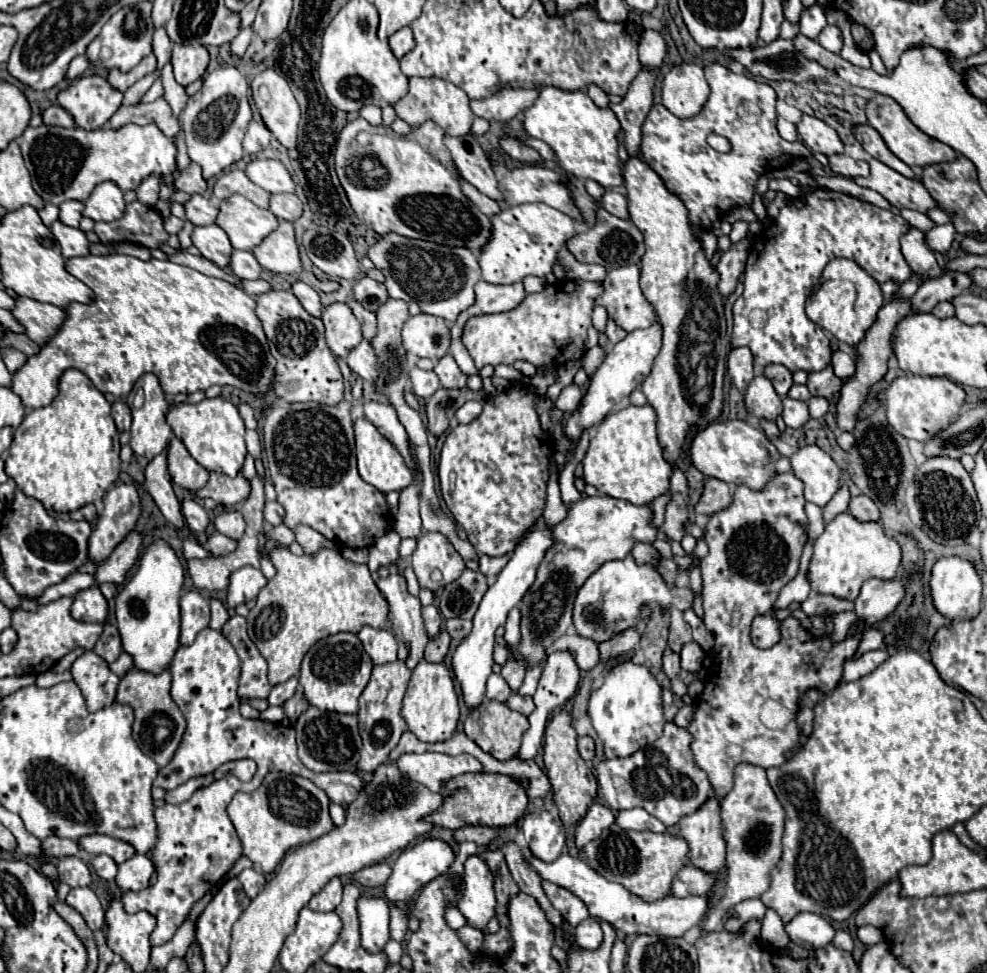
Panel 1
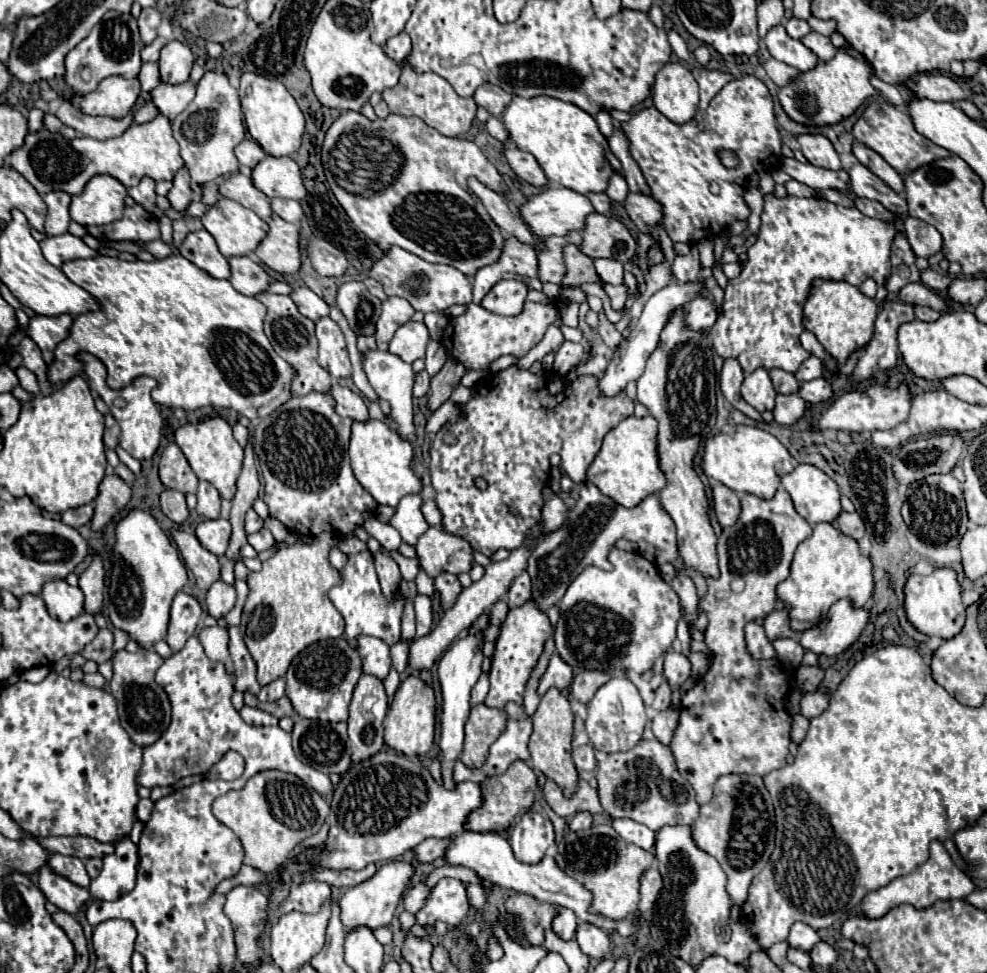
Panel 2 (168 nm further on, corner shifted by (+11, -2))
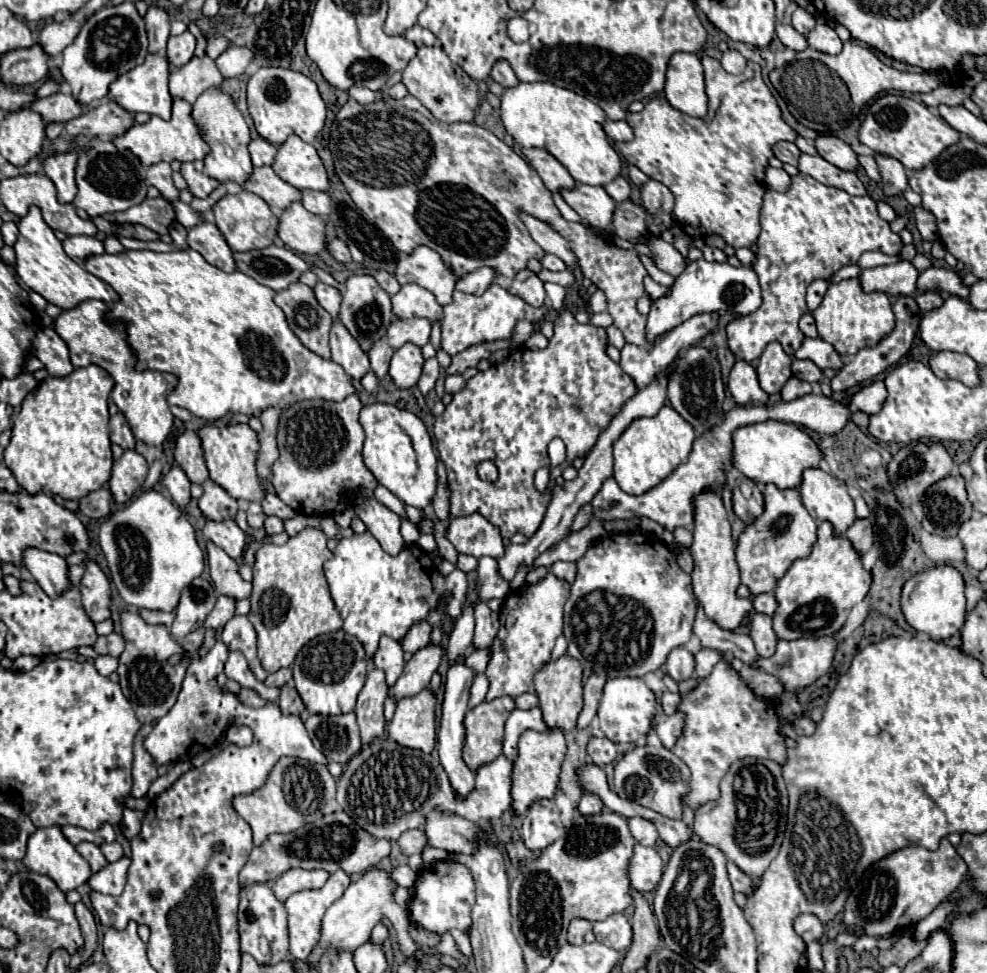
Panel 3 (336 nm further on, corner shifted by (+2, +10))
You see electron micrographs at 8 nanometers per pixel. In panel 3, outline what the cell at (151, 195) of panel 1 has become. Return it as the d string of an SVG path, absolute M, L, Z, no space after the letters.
M156 163L148 167L146 183L154 185L160 191L160 197L164 197L170 203L178 201L178 189L172 183L172 169L168 163Z

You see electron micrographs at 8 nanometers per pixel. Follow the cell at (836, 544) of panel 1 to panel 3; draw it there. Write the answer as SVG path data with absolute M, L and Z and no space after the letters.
M828 521L818 523L818 541L806 559L796 559L776 585L778 609L772 615L778 639L800 639L804 635L830 635L842 629L850 609L860 603L872 585L872 571L864 569L860 553L844 537L834 533Z

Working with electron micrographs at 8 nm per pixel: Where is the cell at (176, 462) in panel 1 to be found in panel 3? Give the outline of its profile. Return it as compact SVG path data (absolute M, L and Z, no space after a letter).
M184 431L176 439L174 461L192 483L204 483L208 479L208 469L204 463L204 455L196 431Z

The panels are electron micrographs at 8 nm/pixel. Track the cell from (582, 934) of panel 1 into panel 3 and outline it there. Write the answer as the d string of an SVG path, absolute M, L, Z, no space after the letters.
M614 913L602 921L592 923L592 931L600 943L618 951L624 951L632 943L632 929L622 913Z

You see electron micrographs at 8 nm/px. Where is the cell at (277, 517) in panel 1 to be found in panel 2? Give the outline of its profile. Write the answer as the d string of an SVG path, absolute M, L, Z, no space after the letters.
M249 509L247 511L247 517L245 517L245 533L249 535L249 533L255 533L255 531L259 531L263 527L263 519L253 511L253 509Z

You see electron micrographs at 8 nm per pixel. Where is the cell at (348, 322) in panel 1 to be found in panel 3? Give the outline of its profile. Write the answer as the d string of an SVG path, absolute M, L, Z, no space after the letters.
M340 319L332 321L330 349L332 349L332 361L342 365L352 379L362 379L362 375L370 369L368 355L362 351L356 339L348 333L348 329L340 323Z

